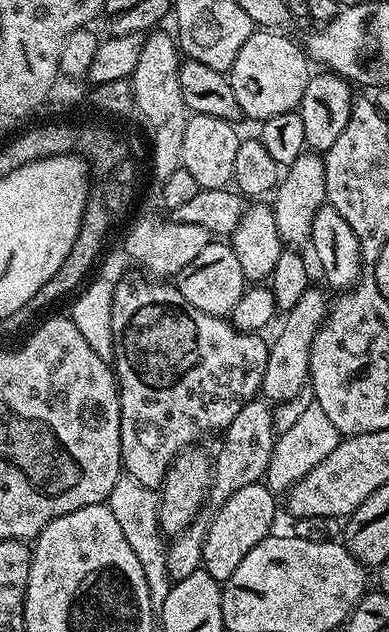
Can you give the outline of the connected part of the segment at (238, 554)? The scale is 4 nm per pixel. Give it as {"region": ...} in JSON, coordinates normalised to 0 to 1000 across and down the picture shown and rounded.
{"region":[[[668,763],[620,769],[566,804],[550,805],[532,832],[532,850],[522,866],[519,903],[535,905],[550,918],[578,921],[620,896],[630,877],[661,864],[684,848],[699,847],[707,829],[710,780]]]}

